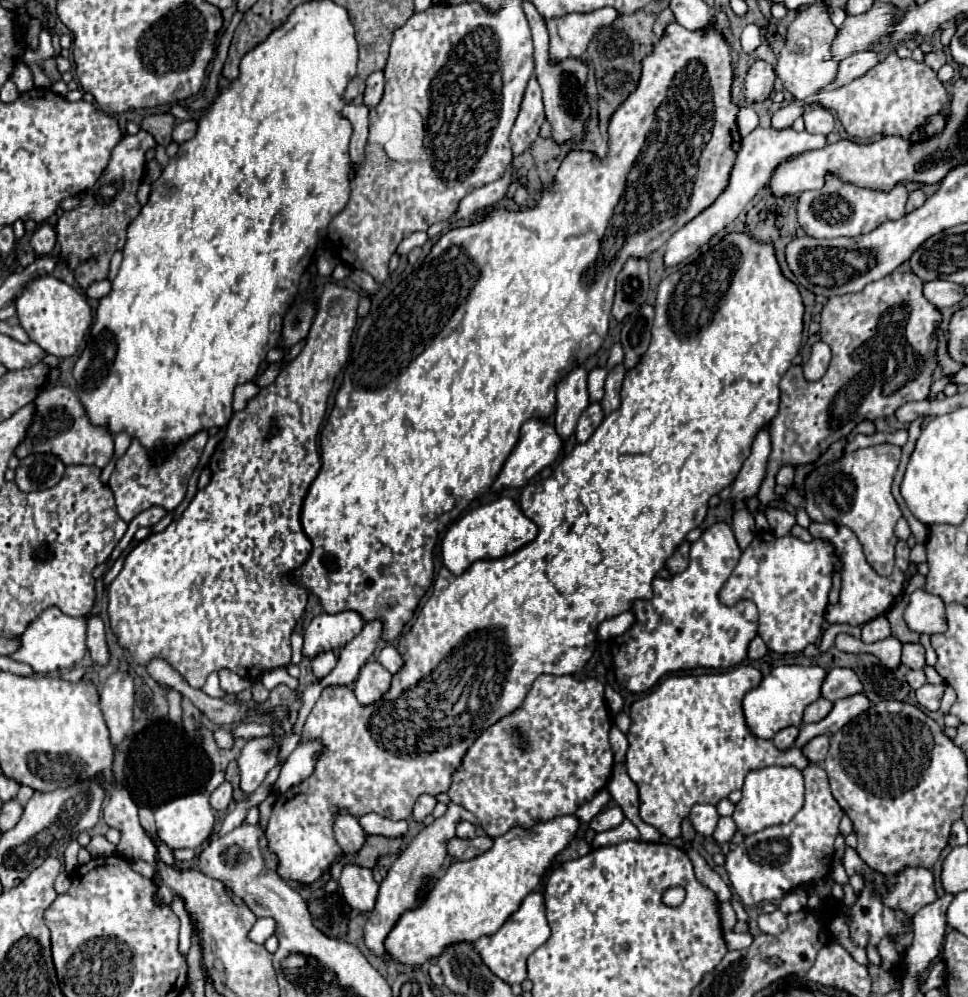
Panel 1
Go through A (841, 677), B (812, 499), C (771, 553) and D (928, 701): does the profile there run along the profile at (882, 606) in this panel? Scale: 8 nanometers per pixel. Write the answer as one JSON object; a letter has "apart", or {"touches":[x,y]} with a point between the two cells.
{"A":"apart","B":{"touches":[862,546]},"C":{"touches":[834,549]},"D":"apart"}

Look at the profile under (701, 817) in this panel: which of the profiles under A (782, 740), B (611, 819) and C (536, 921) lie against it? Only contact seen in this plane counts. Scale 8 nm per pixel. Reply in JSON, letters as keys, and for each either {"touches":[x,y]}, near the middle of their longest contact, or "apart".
{"A":"apart","B":"apart","C":"apart"}

